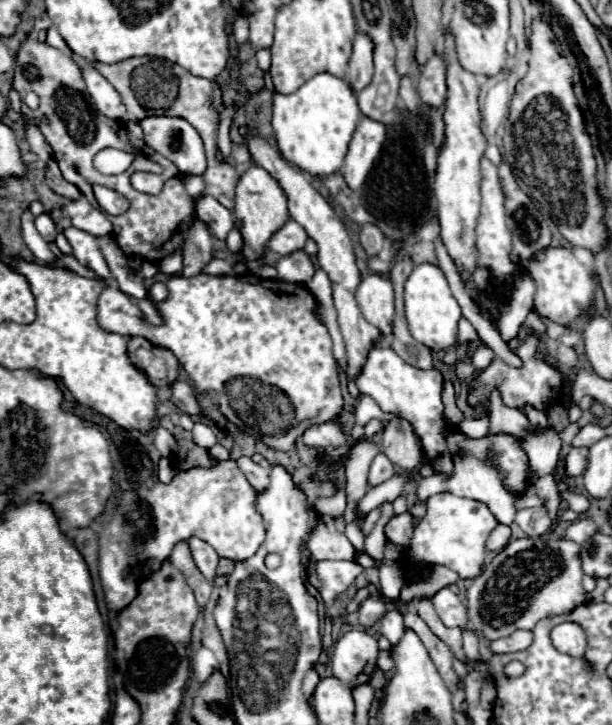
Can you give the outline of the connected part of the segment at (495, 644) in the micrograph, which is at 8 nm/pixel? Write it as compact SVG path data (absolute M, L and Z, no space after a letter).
M517 631L511 633L509 637L503 637L501 641L491 641L491 651L493 653L517 653L527 649L533 643L533 633L531 631Z

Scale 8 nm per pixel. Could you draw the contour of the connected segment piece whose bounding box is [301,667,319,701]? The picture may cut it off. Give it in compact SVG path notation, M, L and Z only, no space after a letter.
M311 667L311 669L307 671L307 675L305 675L305 679L303 679L303 687L301 687L307 701L313 697L313 691L315 691L317 683L319 683L319 673L315 671L315 667Z

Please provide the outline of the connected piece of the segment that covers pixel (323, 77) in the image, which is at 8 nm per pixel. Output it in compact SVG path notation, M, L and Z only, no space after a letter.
M269 73L264 75L265 87L273 95L273 129L281 155L311 175L331 175L341 169L349 141L357 129L359 105L353 89L343 77L319 73L301 85L295 93L283 95L275 91Z

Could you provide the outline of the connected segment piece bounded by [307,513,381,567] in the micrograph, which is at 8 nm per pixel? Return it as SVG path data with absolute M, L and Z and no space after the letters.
M319 513L317 527L307 543L311 555L315 561L323 559L347 559L347 561L357 561L361 567L377 567L381 561L373 559L367 551L357 551L351 541L345 537L345 533L337 531L335 521L327 515Z

